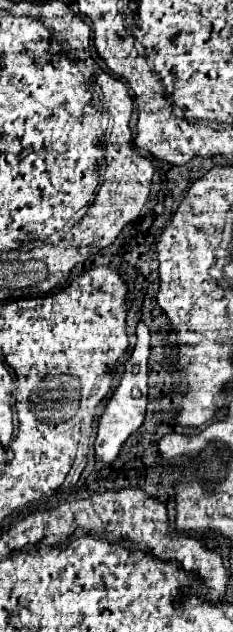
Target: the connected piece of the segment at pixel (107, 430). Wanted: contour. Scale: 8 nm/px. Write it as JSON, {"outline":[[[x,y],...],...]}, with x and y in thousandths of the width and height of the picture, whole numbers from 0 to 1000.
{"outline":[[[592,511],[584,517],[584,549],[567,565],[541,571],[541,587],[524,593],[515,609],[498,612],[489,625],[472,628],[455,650],[429,660],[421,669],[421,688],[412,688],[412,701],[403,701],[403,714],[412,714],[412,733],[429,739],[481,736],[532,704],[532,698],[609,672],[618,666],[618,653],[627,653],[627,638],[635,638],[635,562],[644,562],[644,524],[618,511]]]}

